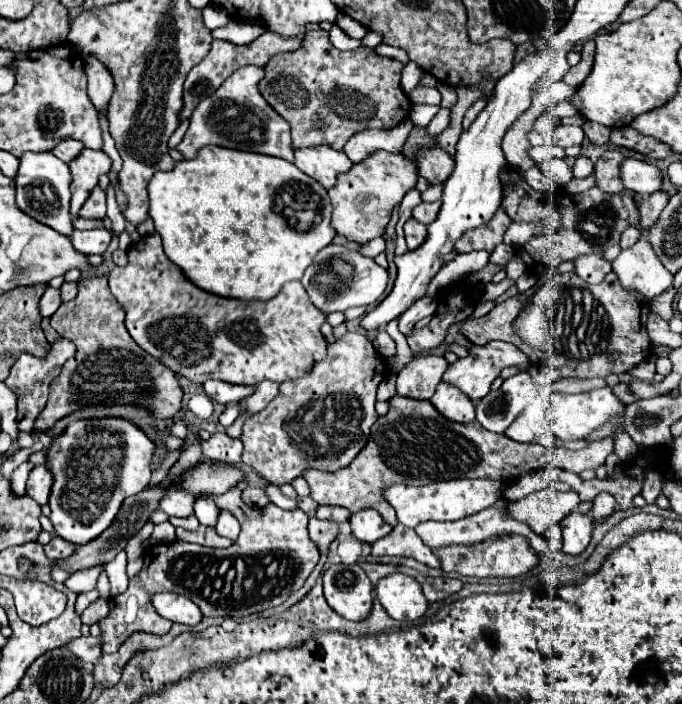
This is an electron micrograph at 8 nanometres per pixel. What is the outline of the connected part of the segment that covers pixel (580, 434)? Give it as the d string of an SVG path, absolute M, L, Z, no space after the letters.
M605 386L601 390L583 392L583 394L561 394L561 392L555 392L551 396L551 406L549 406L549 412L547 412L549 432L553 432L563 442L581 440L589 432L599 428L603 422L607 422L607 420L611 420L615 416L621 416L623 410L625 410L625 406L613 396L609 386Z

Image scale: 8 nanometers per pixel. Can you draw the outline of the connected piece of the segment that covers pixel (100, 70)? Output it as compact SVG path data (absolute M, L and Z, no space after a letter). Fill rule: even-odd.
M91 56L85 60L85 74L89 78L89 88L87 88L89 100L93 102L95 110L103 114L113 94L113 78L109 70L97 58L91 58Z

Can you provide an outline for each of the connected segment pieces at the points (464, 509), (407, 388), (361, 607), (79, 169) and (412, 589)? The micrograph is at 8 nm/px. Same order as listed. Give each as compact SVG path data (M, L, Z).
M449 480L449 482L433 482L421 488L405 486L405 484L393 484L381 492L385 496L385 502L389 502L395 508L397 520L403 526L415 528L419 522L425 520L459 520L465 516L471 516L475 512L481 512L489 508L495 500L501 498L505 490L503 482L493 480Z
M415 356L413 362L397 374L397 394L415 400L431 400L447 368L449 364L441 356Z
M335 564L323 574L327 604L345 620L361 622L373 608L373 584L361 566Z
M85 148L73 162L69 162L69 168L71 168L71 176L73 176L71 216L77 218L79 208L85 204L91 190L97 186L99 176L111 170L111 158L105 152Z
M405 574L381 578L375 592L387 614L399 622L415 622L423 618L429 608L419 582Z

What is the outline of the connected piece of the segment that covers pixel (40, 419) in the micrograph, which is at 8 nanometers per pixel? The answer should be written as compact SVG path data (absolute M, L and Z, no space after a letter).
M93 276L93 278L85 278L79 280L79 294L75 300L65 302L51 318L51 326L63 336L69 338L77 344L77 354L65 362L61 376L57 380L53 380L51 384L51 392L49 392L49 402L45 406L45 410L37 416L35 424L33 424L33 432L45 432L49 428L53 428L53 424L69 414L73 414L75 410L83 408L83 406L111 406L111 404L129 404L129 406L139 406L149 410L157 420L169 420L175 418L177 414L181 414L181 406L183 406L183 388L177 380L177 374L173 374L167 366L163 366L161 362L157 362L153 356L145 354L145 350L141 350L133 338L129 336L129 332L125 330L125 310L121 308L121 304L113 298L113 294L109 292L107 286L107 276Z

